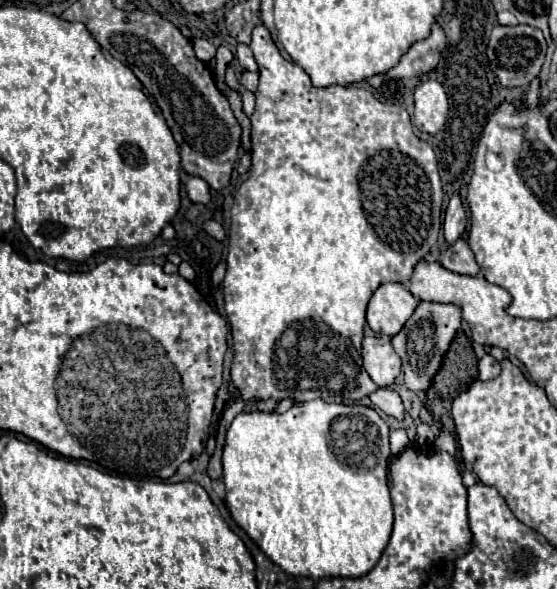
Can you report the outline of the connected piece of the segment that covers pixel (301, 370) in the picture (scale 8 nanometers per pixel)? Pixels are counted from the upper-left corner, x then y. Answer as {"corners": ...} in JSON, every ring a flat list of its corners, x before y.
{"corners":[[256,24,252,30,250,48,254,52,260,86,256,90,256,110,251,120,251,167,246,180,240,184,232,204,232,226,228,234,228,268,224,276,224,310,232,330,234,360,230,378,240,392,242,400,284,400,292,398,294,404,322,398,324,402,342,404,356,402,378,390,368,372,362,368,362,330,366,324,366,306,374,290,384,282,406,282,412,276,414,266,436,244,442,226,442,184,438,174,438,160,432,146,420,140,412,130,410,116,402,106,382,104,370,90,356,86,328,86,314,88,310,76,294,62,282,58,280,50,270,38,264,24]]}

